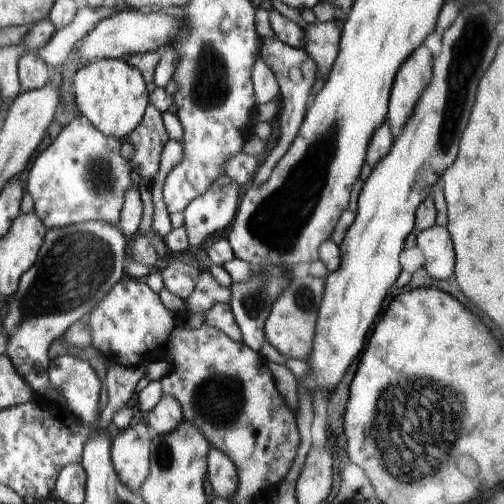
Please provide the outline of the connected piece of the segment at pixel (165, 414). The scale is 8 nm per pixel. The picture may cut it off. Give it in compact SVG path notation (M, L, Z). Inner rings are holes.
M162 395L159 403L148 413L147 425L158 435L174 430L183 420L180 403L168 395Z

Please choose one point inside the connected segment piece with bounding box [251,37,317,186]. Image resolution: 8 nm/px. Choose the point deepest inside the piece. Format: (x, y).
(294, 71)

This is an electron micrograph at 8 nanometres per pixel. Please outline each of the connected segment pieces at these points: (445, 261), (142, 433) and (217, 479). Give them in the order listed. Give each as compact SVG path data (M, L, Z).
M432 225L417 233L417 247L424 253L424 268L432 278L446 280L455 274L453 242L446 227Z
M138 422L135 426L121 430L111 442L111 461L116 474L120 482L124 483L124 486L127 486L134 494L140 494L140 487L149 473L151 440L145 425Z
M214 447L209 448L206 460L207 479L212 484L213 492L222 500L229 500L238 486L236 467L221 450Z

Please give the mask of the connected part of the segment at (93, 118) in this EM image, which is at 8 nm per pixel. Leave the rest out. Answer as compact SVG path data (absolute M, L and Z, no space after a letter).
M96 59L84 63L74 74L74 100L85 116L104 136L125 140L142 122L149 105L147 82L140 71L120 59Z

